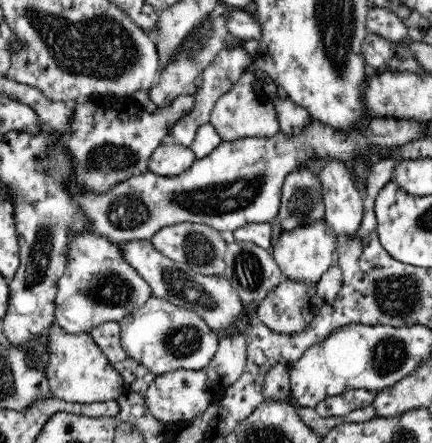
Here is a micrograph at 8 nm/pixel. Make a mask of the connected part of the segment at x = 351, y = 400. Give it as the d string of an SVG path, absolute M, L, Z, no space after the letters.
M365 389L345 390L337 396L329 396L321 402L317 402L315 408L323 417L327 416L345 416L357 408L365 408L373 402L377 396L377 391L368 391Z

